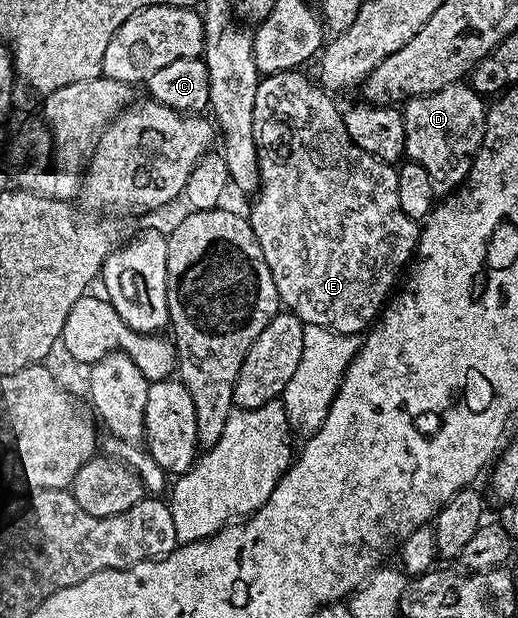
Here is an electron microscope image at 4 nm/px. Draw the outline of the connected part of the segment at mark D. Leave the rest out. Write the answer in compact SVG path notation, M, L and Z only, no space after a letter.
M465 81L452 83L430 95L420 95L404 104L401 111L405 130L404 158L427 169L434 196L444 197L457 190L469 176L483 141L486 110L486 100Z

